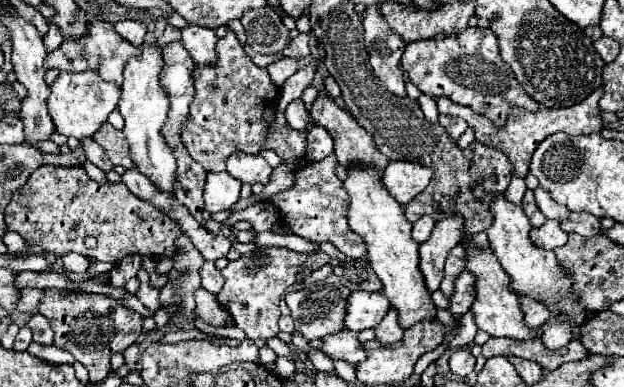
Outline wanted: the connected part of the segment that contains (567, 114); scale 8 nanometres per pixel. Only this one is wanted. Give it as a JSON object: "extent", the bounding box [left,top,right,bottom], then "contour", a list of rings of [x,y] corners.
{"extent":[437,87,605,177],"contour":[[[603,87],[593,91],[593,95],[589,95],[589,99],[585,99],[585,101],[573,105],[573,107],[565,107],[565,109],[539,109],[537,113],[513,109],[509,119],[507,119],[507,125],[503,129],[497,129],[487,117],[475,113],[471,107],[461,107],[457,103],[451,103],[449,99],[437,99],[437,107],[439,107],[439,113],[465,119],[469,123],[469,127],[475,129],[475,139],[477,141],[503,151],[509,157],[511,165],[513,165],[513,175],[525,177],[529,173],[529,161],[531,161],[533,151],[549,135],[559,133],[559,131],[569,133],[569,135],[591,135],[591,133],[601,131],[605,127],[603,119],[601,119],[601,109],[599,109],[601,95],[603,95]]]}

